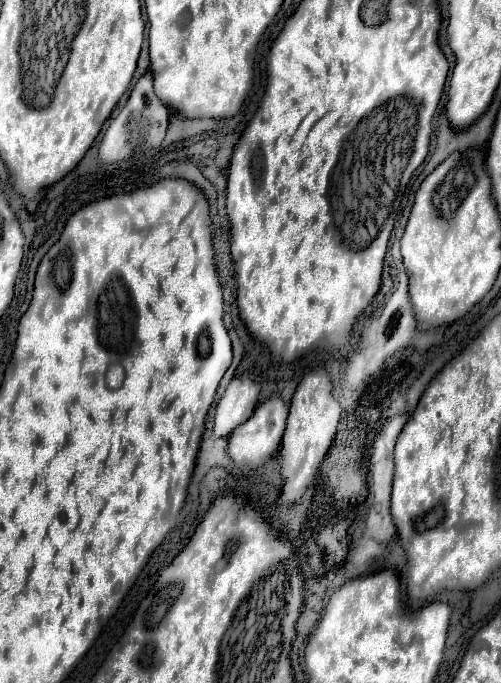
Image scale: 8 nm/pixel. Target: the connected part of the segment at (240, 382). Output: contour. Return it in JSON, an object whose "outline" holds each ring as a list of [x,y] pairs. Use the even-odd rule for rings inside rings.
{"outline":[[[234,376],[216,408],[214,436],[228,436],[236,426],[246,422],[258,402],[260,386],[252,376]]]}

